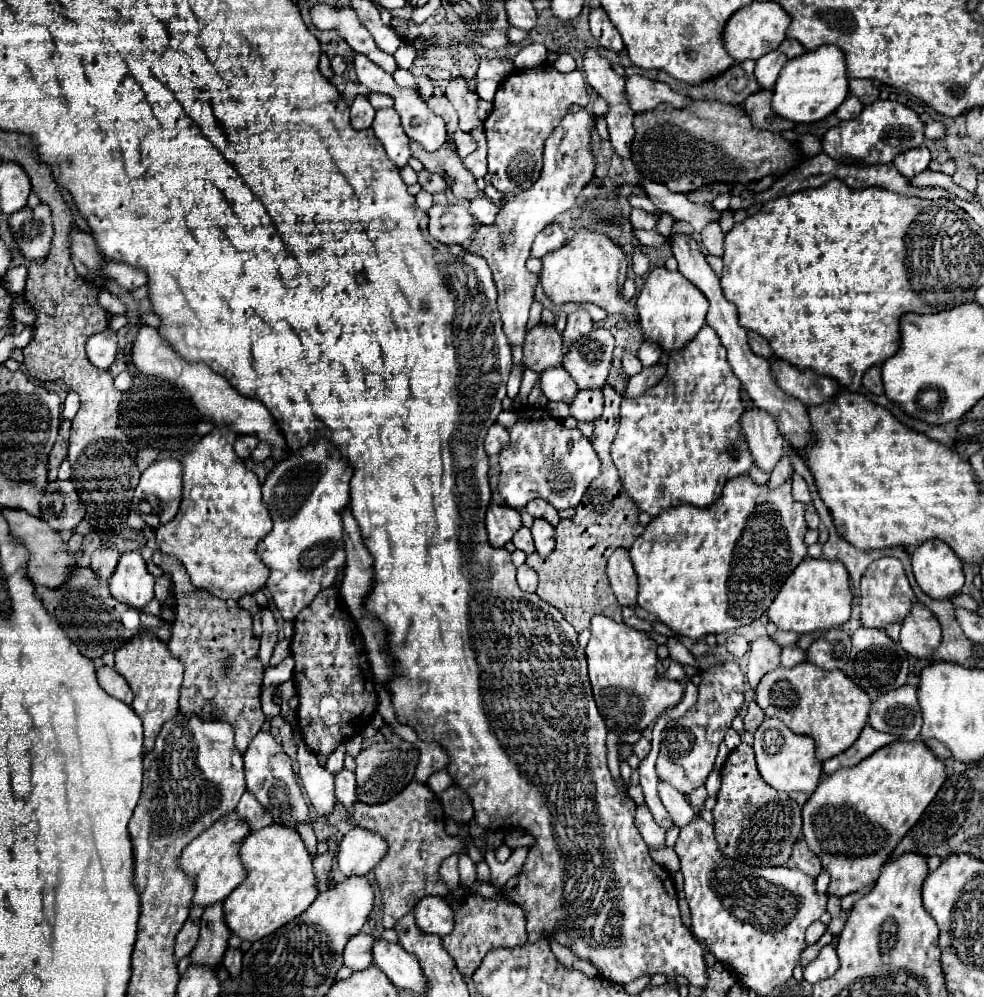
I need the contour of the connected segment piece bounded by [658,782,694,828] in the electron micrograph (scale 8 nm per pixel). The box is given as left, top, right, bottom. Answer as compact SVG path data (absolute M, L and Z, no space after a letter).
M664 782L658 784L658 794L660 794L662 804L670 812L670 816L672 816L672 820L674 820L676 826L682 828L682 826L690 824L690 820L694 818L694 810L688 804L688 800L686 800L684 794L680 794L674 786L668 786Z

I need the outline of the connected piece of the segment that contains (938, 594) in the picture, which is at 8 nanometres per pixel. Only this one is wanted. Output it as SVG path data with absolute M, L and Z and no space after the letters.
M928 540L912 552L912 572L930 598L950 598L964 586L960 558L940 540Z

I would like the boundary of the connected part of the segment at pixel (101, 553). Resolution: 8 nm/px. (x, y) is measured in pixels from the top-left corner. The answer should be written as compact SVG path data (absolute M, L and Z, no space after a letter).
M100 548L100 550L94 550L92 554L92 570L102 578L102 580L108 580L118 564L118 550L114 548Z

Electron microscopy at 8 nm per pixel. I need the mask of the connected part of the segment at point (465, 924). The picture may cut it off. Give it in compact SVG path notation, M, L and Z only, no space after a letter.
M466 894L466 898L460 904L460 910L456 912L456 926L454 930L442 938L442 944L446 952L454 958L460 974L472 976L482 958L488 950L498 946L522 946L526 942L526 918L520 906L508 902L502 894L496 894L494 898L484 898L480 894Z

